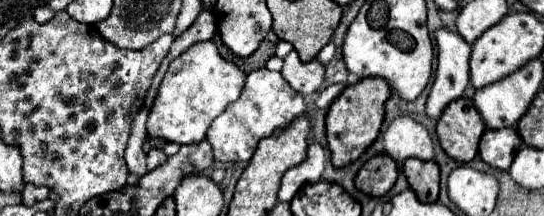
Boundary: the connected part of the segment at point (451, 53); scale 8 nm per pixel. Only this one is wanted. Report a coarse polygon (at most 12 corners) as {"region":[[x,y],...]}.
{"region":[[436,31],[438,67],[426,115],[438,119],[470,81],[472,45]]}

